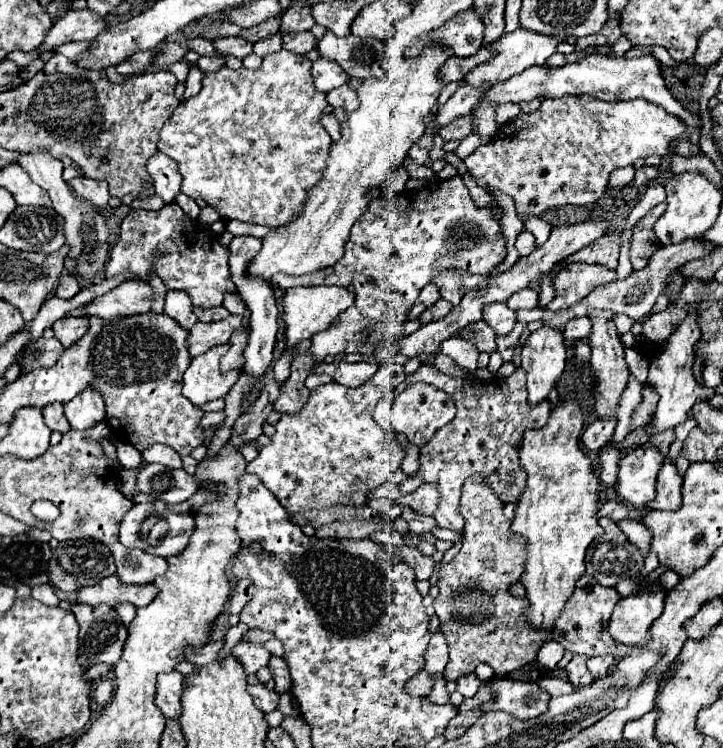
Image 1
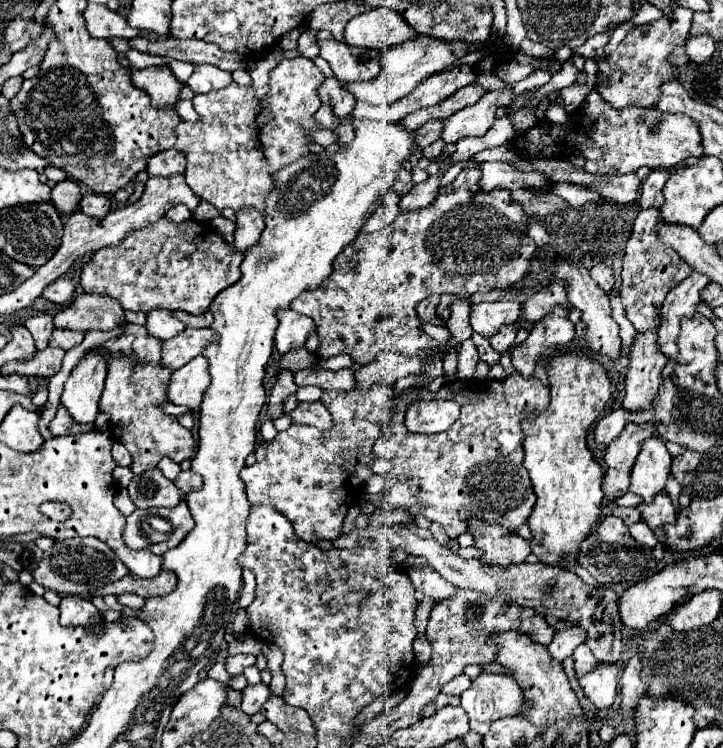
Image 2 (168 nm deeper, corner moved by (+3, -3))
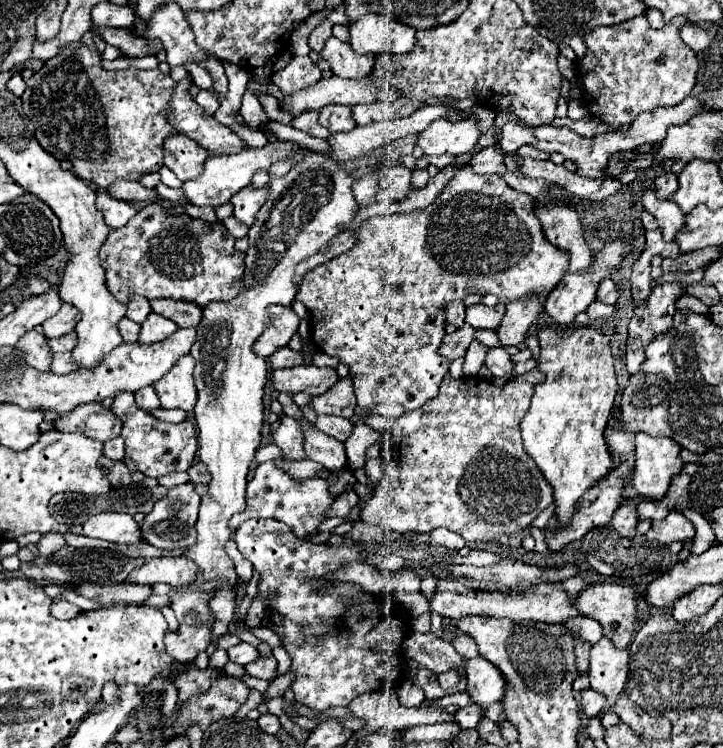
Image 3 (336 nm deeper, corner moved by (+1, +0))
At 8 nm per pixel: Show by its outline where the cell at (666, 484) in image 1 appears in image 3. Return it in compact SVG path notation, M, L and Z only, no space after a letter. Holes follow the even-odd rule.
M669 511L665 519L653 521L653 527L647 531L647 537L651 541L663 543L663 545L671 541L685 541L685 539L691 539L693 535L695 535L693 523L677 511Z

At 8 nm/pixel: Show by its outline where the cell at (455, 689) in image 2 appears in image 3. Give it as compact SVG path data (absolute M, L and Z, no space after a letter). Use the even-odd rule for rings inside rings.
M447 671L447 673L437 675L437 681L439 681L439 685L441 685L445 691L453 691L453 689L459 685L461 675L459 675L457 671Z

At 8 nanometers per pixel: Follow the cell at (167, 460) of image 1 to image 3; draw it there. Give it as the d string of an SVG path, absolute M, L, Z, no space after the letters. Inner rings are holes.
M173 471L173 473L167 473L163 477L159 477L159 483L165 485L165 487L177 487L181 483L187 483L189 481L189 475L183 473L183 471Z

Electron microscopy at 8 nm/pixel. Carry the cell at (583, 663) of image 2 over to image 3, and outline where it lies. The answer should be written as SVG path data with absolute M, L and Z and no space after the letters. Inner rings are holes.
M605 637L591 649L591 659L589 659L591 687L607 695L605 707L598 715L599 719L610 711L625 687L629 673L627 661L629 661L627 651L617 651Z

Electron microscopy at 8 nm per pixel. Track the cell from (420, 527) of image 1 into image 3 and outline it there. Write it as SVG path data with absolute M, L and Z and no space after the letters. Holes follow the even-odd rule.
M439 527L439 529L433 529L433 531L431 531L431 543L449 547L449 549L453 549L453 551L459 551L459 549L465 545L465 541L463 541L457 533L453 533L453 531L445 529L445 527Z

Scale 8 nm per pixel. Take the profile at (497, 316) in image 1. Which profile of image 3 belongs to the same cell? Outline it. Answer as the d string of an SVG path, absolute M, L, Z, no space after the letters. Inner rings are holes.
M477 303L477 305L467 307L465 321L475 329L497 329L501 325L503 315L505 315L503 303L499 303L495 307L487 307L487 305Z

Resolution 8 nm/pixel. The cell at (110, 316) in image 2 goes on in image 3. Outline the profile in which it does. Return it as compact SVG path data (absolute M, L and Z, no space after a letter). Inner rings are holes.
M63 303L59 313L43 323L43 333L49 339L51 337L61 337L65 333L71 333L75 329L75 325L79 323L79 319L81 319L79 309L73 307L71 303Z

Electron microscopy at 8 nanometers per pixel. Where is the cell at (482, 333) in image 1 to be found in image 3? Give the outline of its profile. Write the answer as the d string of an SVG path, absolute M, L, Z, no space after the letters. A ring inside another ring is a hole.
M491 347L487 351L485 367L489 367L495 377L503 377L503 379L513 377L513 363L511 363L509 353L503 347Z

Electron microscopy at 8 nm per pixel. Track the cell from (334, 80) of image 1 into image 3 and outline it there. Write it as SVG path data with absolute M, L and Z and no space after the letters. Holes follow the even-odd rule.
M325 105L321 111L321 125L329 131L349 131L357 123L353 121L353 111L349 105Z

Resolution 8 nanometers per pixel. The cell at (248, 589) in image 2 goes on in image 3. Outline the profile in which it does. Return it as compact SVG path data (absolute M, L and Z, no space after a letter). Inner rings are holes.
M231 541L229 543L229 547L227 547L227 553L231 555L231 559L233 559L233 563L235 563L235 571L237 571L237 575L239 575L239 579L241 579L241 583L243 585L247 585L249 581L251 581L251 577L253 577L253 573L251 573L251 563L237 551L237 545Z

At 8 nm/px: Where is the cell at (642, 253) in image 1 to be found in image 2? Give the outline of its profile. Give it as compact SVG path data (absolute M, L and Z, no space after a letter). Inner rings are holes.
M647 208L637 214L633 234L627 242L627 250L623 258L623 272L621 272L623 284L619 294L625 306L625 316L635 326L637 332L655 330L659 326L661 318L657 320L657 308L661 308L663 298L671 288L675 288L683 278L687 278L693 272L691 266L683 262L679 254L675 254L675 250L661 244L661 240L655 234L657 220L659 220L659 210L655 208Z

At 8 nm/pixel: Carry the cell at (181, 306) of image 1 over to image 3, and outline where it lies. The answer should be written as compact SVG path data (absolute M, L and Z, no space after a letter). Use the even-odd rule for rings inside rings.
M149 313L145 323L141 325L139 343L157 343L157 341L173 335L177 329L179 329L177 323L173 323L171 319L165 319L159 313Z

